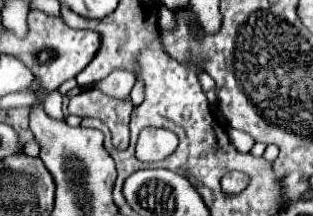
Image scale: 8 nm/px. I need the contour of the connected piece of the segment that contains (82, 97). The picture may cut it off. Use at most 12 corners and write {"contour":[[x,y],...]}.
{"contour":[[101,90],[71,96],[69,114],[99,118],[113,146],[129,146],[131,98],[117,100]]}

